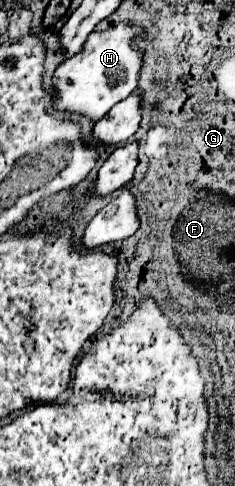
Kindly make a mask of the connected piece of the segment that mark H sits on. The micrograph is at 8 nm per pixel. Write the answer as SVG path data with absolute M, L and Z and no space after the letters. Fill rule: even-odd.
M118 22L102 32L92 32L84 42L80 54L66 58L54 72L54 106L62 112L76 112L90 120L100 120L106 112L130 96L138 88L138 76L142 70L144 48L136 40L146 38L146 28L130 22Z

